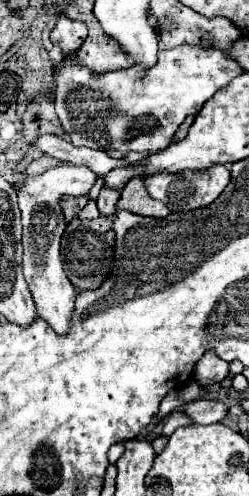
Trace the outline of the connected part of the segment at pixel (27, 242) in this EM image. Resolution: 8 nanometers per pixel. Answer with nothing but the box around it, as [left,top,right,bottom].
[17,162,97,334]

